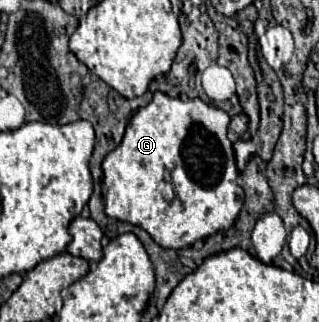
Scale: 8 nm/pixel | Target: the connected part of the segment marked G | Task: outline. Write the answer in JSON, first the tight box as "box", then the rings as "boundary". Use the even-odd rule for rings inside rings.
{"box":[102,92,244,248],"boundary":[[[154,92],[154,98],[148,106],[136,110],[136,114],[132,116],[132,120],[128,122],[126,126],[126,134],[122,138],[122,142],[104,158],[102,162],[102,170],[104,170],[104,202],[106,202],[106,214],[110,218],[116,218],[116,220],[122,220],[122,222],[130,222],[130,224],[136,224],[136,226],[142,226],[152,238],[156,244],[160,244],[162,248],[186,248],[190,244],[194,244],[196,240],[202,240],[202,238],[208,238],[220,230],[228,230],[234,220],[238,218],[240,214],[240,208],[244,204],[244,190],[242,186],[238,184],[238,168],[236,168],[236,156],[234,156],[234,148],[232,148],[232,142],[228,140],[226,132],[228,132],[228,122],[230,122],[230,116],[212,106],[212,104],[206,104],[202,102],[200,98],[188,98],[188,100],[182,100],[182,98],[172,98],[164,92]]]}

